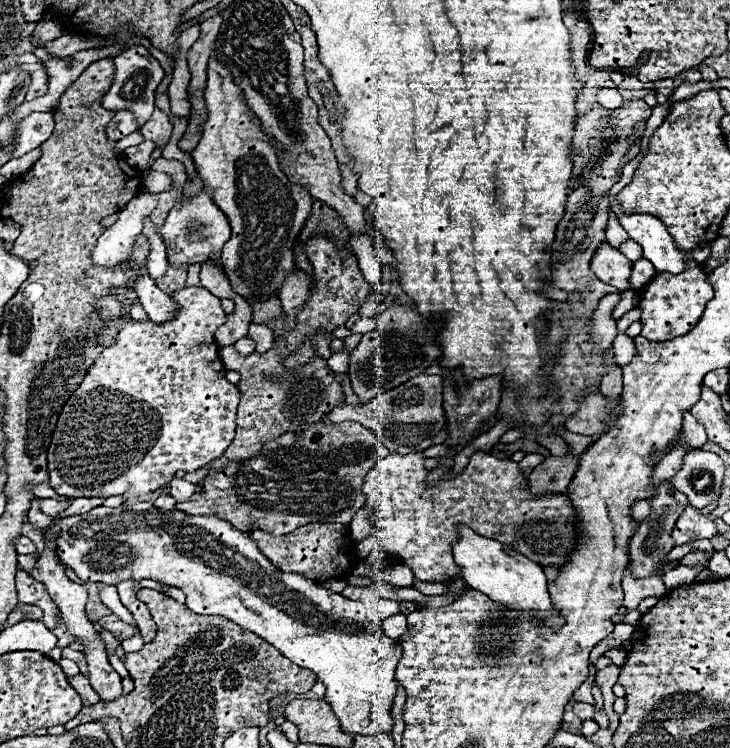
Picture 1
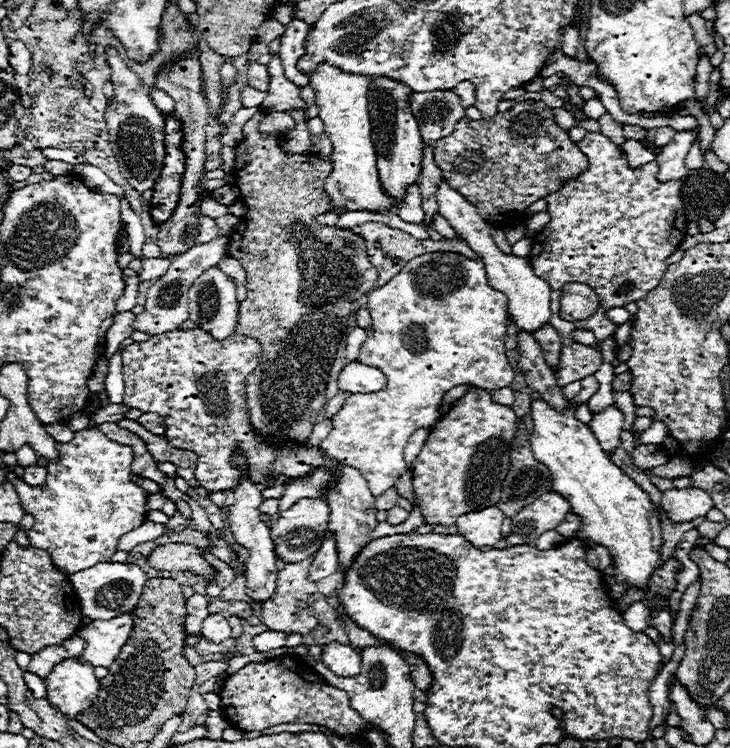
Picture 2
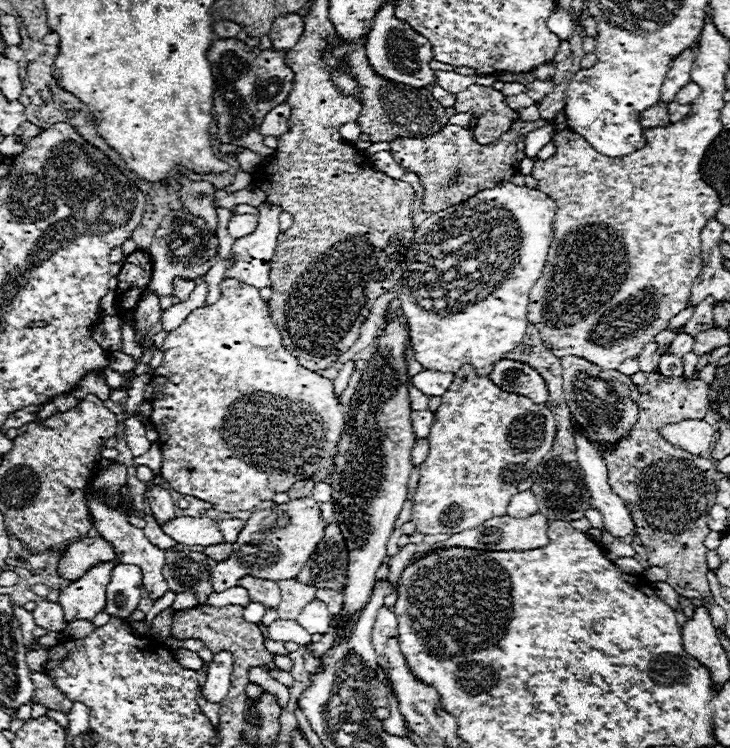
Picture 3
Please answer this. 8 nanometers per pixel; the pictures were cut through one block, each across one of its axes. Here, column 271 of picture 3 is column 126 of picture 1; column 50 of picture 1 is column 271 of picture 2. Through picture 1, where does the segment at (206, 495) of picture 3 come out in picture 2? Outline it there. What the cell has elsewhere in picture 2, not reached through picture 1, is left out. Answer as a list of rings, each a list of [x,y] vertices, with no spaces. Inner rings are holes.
[[[172,330],[160,336],[152,336],[146,342],[134,342],[126,348],[122,356],[122,374],[124,374],[124,404],[130,408],[138,408],[142,412],[158,414],[164,424],[164,440],[180,450],[190,450],[198,454],[198,472],[196,480],[200,486],[208,488],[210,492],[224,492],[232,490],[236,482],[242,478],[242,470],[234,468],[230,456],[234,450],[240,450],[246,458],[248,474],[254,484],[272,486],[278,476],[286,476],[288,482],[308,476],[308,472],[316,470],[318,466],[338,468],[334,458],[328,458],[322,446],[306,446],[306,442],[290,442],[282,440],[278,444],[264,442],[258,430],[250,424],[248,404],[246,404],[246,376],[256,368],[260,360],[260,342],[248,336],[234,332],[224,340],[212,338],[210,332],[204,330]]]

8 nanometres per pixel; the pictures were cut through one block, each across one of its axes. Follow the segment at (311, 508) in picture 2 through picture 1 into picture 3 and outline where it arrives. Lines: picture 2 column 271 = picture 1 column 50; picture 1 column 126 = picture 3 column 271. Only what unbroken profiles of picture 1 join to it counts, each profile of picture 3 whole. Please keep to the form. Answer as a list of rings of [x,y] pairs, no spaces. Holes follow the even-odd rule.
[[[294,498],[288,504],[276,504],[270,510],[254,512],[242,528],[238,540],[232,544],[232,554],[210,570],[214,590],[224,592],[236,586],[236,582],[248,574],[276,582],[296,578],[322,540],[324,528],[326,522],[320,516],[318,502],[312,498]]]

